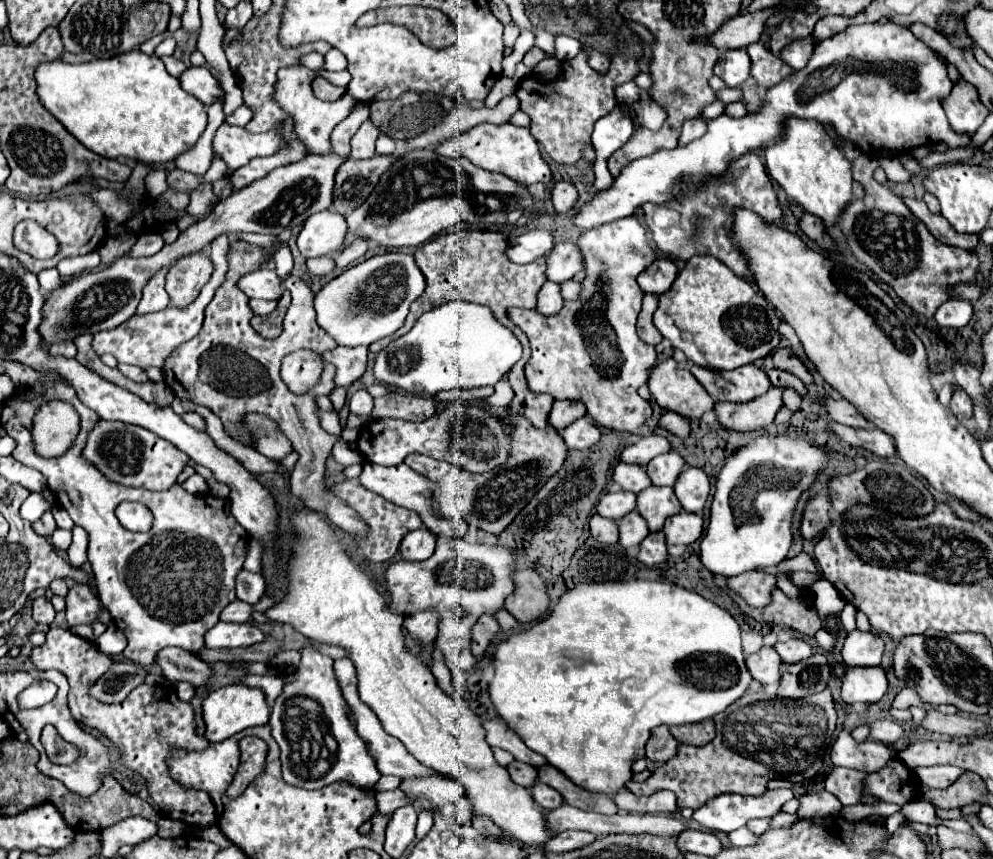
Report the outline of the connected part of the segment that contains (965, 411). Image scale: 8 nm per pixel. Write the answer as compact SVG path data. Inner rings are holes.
M955 386L953 390L953 400L951 400L951 412L955 414L957 420L965 422L971 418L971 412L973 412L973 402L971 398L965 394L965 390L961 390L959 386Z

